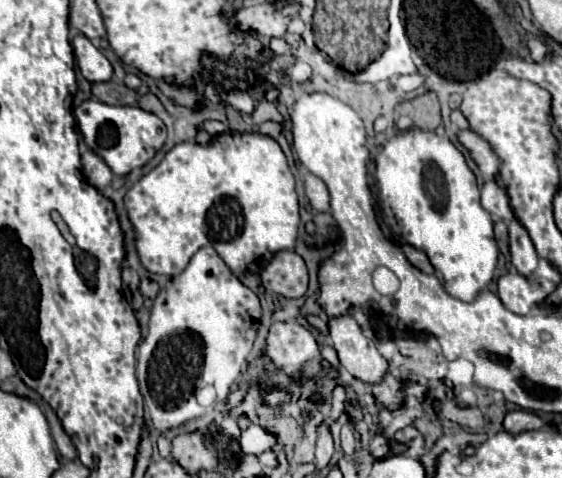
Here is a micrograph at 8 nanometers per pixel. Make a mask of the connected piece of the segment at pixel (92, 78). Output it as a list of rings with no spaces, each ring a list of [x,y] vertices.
[[[77,34],[71,44],[73,44],[75,62],[85,80],[89,80],[91,84],[111,80],[111,76],[113,76],[111,62],[103,56],[103,52],[97,46],[93,46],[93,42],[87,36]]]

